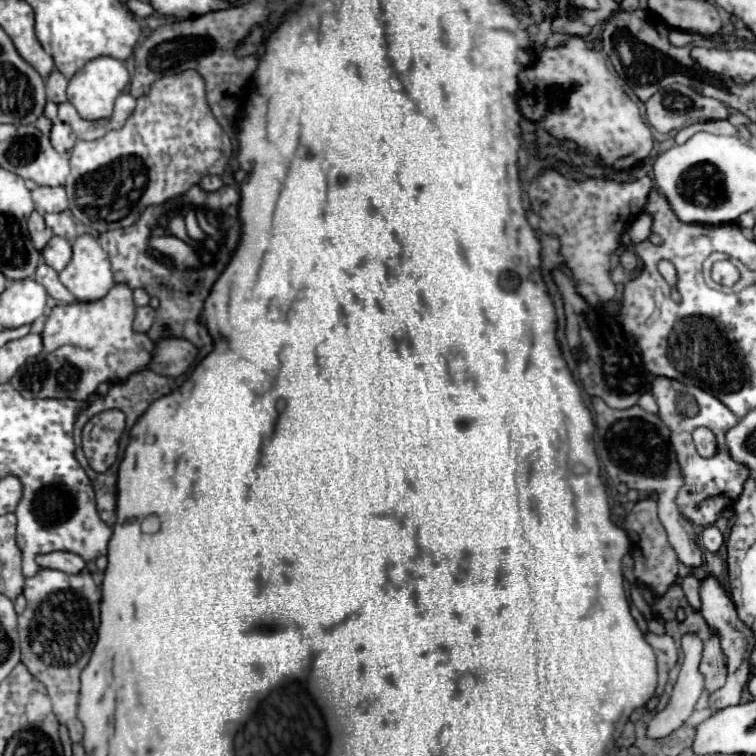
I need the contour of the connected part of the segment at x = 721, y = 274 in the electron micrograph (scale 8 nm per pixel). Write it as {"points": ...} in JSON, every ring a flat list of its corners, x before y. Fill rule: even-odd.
{"points":[[718,261,712,267,712,279,720,285,732,287,740,279,740,271,736,269,736,265,732,261]]}

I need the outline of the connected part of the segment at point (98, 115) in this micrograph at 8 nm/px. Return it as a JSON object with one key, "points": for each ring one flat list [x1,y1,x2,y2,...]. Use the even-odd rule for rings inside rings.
{"points":[[96,57,90,63,86,63,68,83,68,101,76,107,82,119,96,121,96,119,106,119,112,115,112,107,116,97,126,89,130,81,130,75,124,67,122,61,112,59,112,57]]}

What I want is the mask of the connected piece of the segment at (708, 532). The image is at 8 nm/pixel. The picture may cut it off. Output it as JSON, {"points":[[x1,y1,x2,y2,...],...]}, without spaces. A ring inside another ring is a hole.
{"points":[[708,525,700,533,700,545,706,547,708,551,718,551,722,541,724,541,724,537,722,537,722,533,720,533,720,529,716,525]]}

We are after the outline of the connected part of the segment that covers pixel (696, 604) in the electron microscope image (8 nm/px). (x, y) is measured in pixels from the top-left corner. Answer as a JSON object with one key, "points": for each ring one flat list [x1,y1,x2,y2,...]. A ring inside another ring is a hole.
{"points":[[690,573,690,575,686,575,684,579,682,579,682,589,684,589,684,593,686,593,686,597,688,597,688,601,690,601,690,605,692,605,692,609,694,611,698,611,700,609,700,595,698,595,698,587,700,587,700,581]]}

